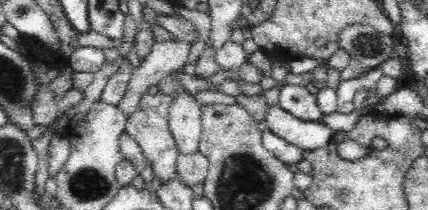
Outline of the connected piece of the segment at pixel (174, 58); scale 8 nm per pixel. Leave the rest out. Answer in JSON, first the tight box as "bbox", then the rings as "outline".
{"bbox":[119,41,191,115],"outline":[[[187,41],[154,42],[145,60],[133,71],[126,93],[119,103],[119,108],[127,115],[137,110],[139,98],[147,88],[173,72],[183,68],[188,61],[191,43]]]}

